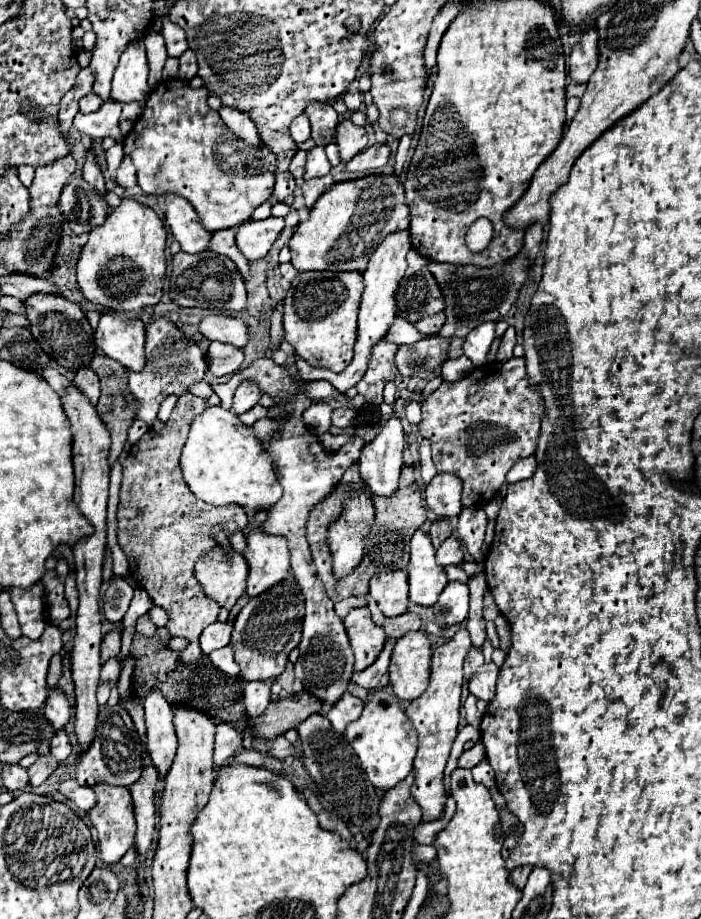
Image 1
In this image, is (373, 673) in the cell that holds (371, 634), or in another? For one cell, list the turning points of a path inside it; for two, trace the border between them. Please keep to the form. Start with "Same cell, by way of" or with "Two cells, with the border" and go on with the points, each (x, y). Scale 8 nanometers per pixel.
Two cells, with the border (355, 671), (361, 672), (368, 668), (368, 666), (371, 666), (382, 653), (388, 640)

